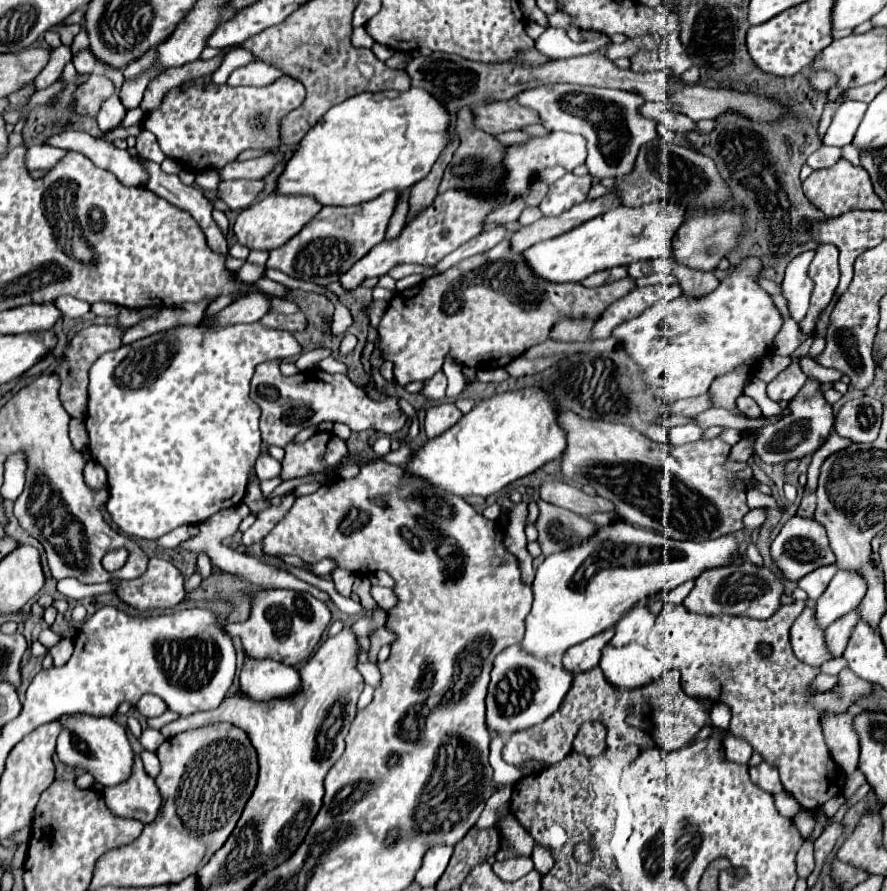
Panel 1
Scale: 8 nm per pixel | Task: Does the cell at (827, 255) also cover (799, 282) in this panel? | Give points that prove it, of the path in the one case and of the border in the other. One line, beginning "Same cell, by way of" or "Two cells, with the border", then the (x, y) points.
Two cells, with the border (798, 323), (805, 318), (807, 310), (810, 308), (812, 280), (807, 270), (812, 264), (815, 251)

